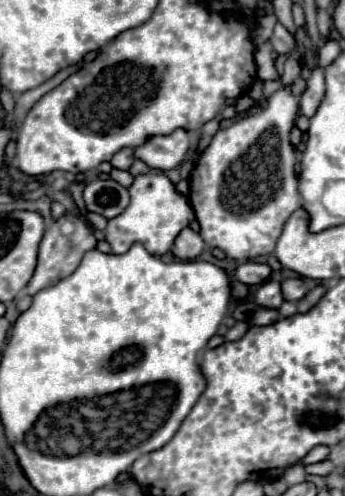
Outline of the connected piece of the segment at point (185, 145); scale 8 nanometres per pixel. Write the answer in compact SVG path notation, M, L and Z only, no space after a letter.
M176 129L170 135L154 135L134 149L134 157L142 159L150 169L170 171L182 163L190 149L190 141L192 133L186 129Z

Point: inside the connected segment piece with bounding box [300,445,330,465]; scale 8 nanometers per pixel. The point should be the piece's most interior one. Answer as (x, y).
(317, 454)

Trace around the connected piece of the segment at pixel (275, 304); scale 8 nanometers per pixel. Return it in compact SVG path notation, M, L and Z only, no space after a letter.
M264 281L258 291L256 291L256 303L262 307L270 307L270 309L278 309L284 303L282 297L282 289L278 281Z

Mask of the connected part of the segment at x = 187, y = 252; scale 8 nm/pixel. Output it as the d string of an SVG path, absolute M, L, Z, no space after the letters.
M184 227L180 231L180 235L176 237L174 241L174 247L172 247L172 253L178 257L178 259L184 259L184 261L190 261L190 259L196 259L204 249L204 241L202 237L192 231L190 227Z

